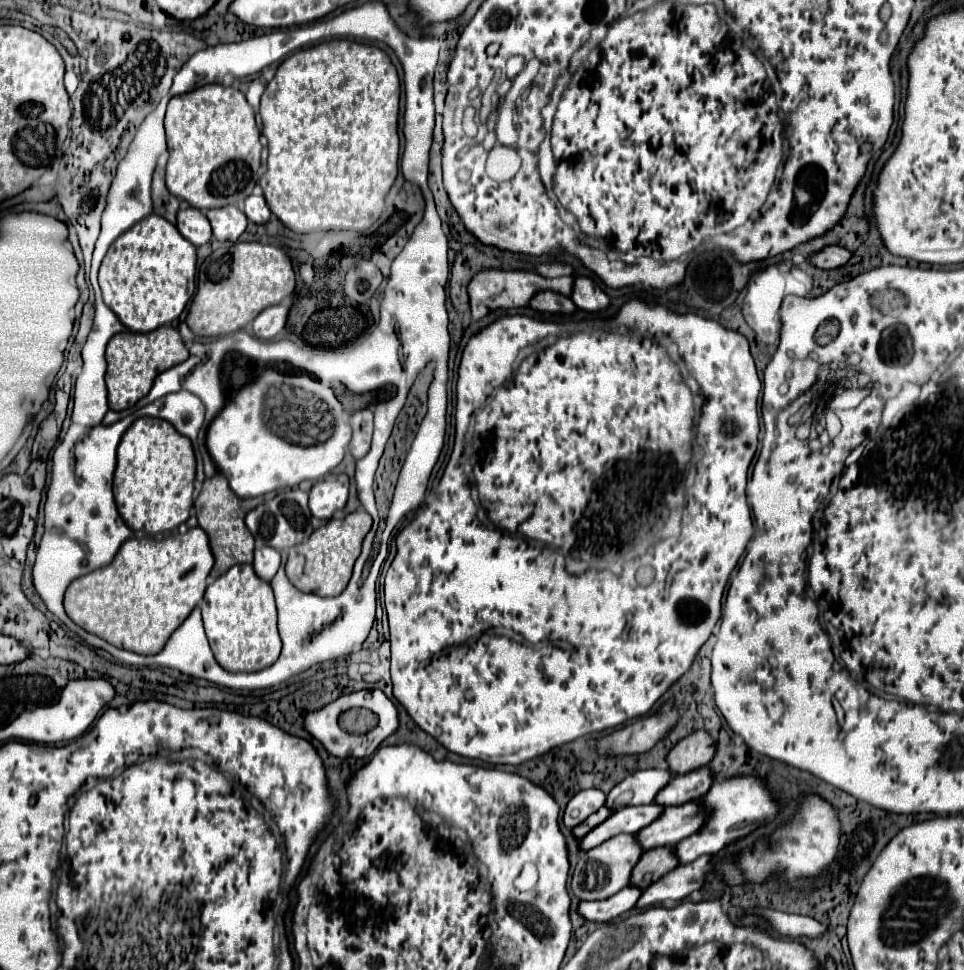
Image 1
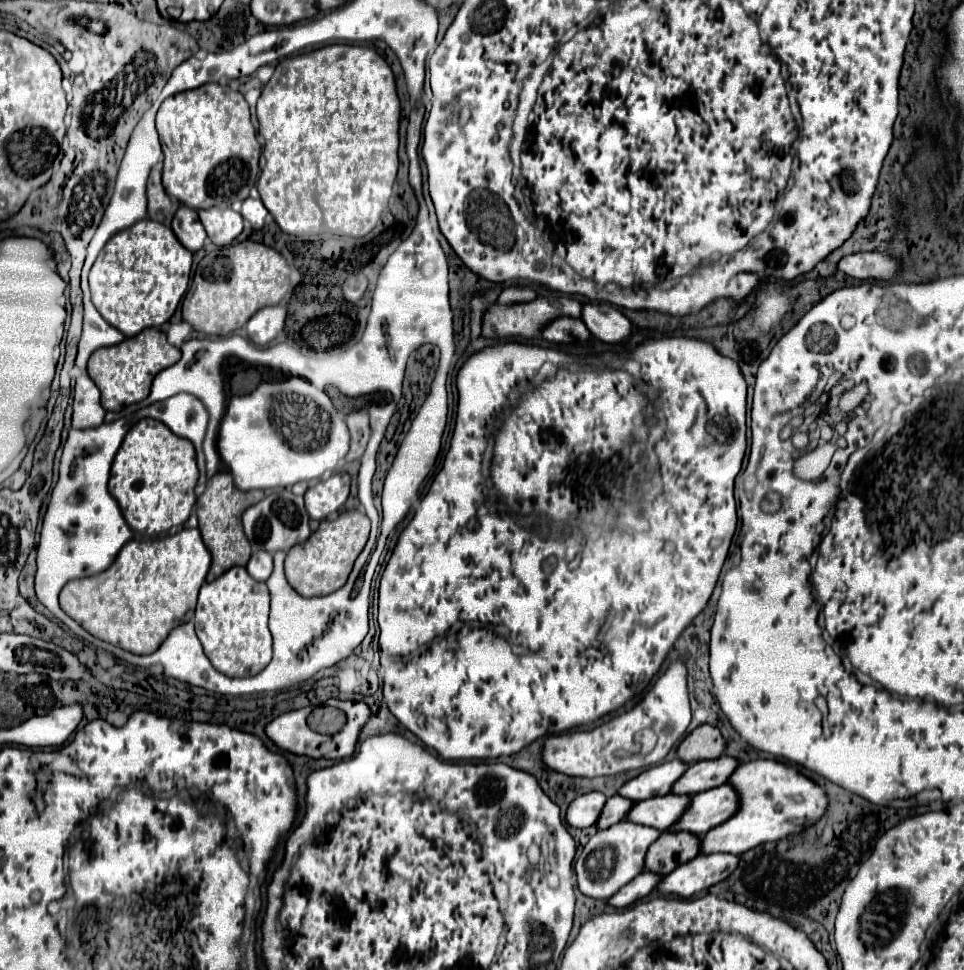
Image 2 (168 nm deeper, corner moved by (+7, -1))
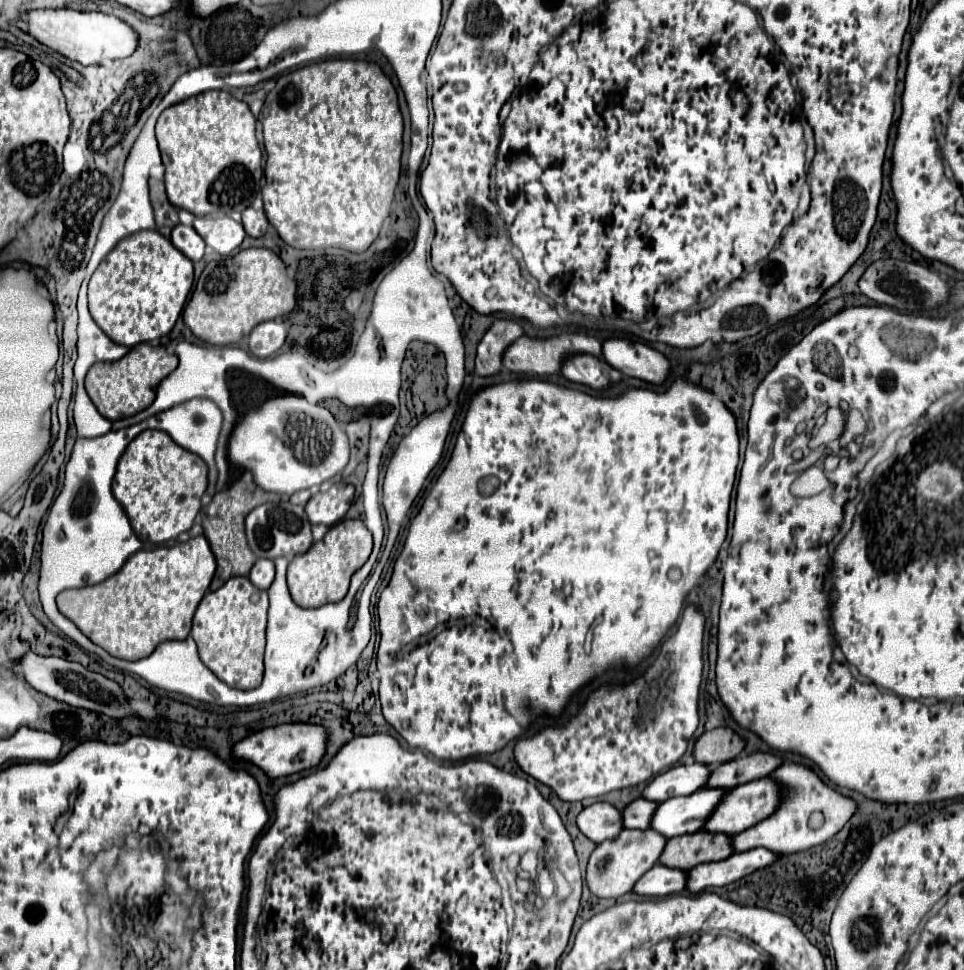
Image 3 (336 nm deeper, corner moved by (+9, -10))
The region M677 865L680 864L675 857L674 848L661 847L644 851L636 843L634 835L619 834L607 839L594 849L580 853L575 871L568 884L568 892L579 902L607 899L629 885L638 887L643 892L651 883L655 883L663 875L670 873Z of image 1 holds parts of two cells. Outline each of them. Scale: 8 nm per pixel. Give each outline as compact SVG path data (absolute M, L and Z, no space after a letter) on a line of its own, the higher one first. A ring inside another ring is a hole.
M619 834L607 839L594 849L581 852L568 884L570 896L575 896L579 902L583 902L598 901L615 895L624 887L629 886L633 867L639 862L643 852L644 849L641 849L636 843L635 836L631 834Z
M661 847L644 851L639 862L633 867L629 885L638 887L643 892L651 883L670 873L677 865L680 864L675 857L674 848Z

